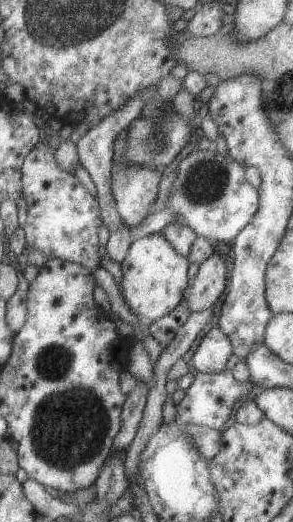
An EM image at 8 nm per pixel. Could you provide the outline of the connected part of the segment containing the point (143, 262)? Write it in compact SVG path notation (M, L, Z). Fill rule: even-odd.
M161 233L134 241L126 260L120 264L122 292L132 312L152 323L177 309L190 290L190 264L189 258L181 255Z

